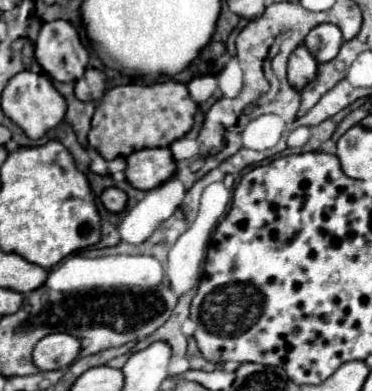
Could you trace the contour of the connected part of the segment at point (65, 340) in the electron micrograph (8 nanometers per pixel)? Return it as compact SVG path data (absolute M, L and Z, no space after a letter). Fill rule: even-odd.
M47 334L33 348L33 364L39 370L67 368L79 354L81 344L71 334Z

